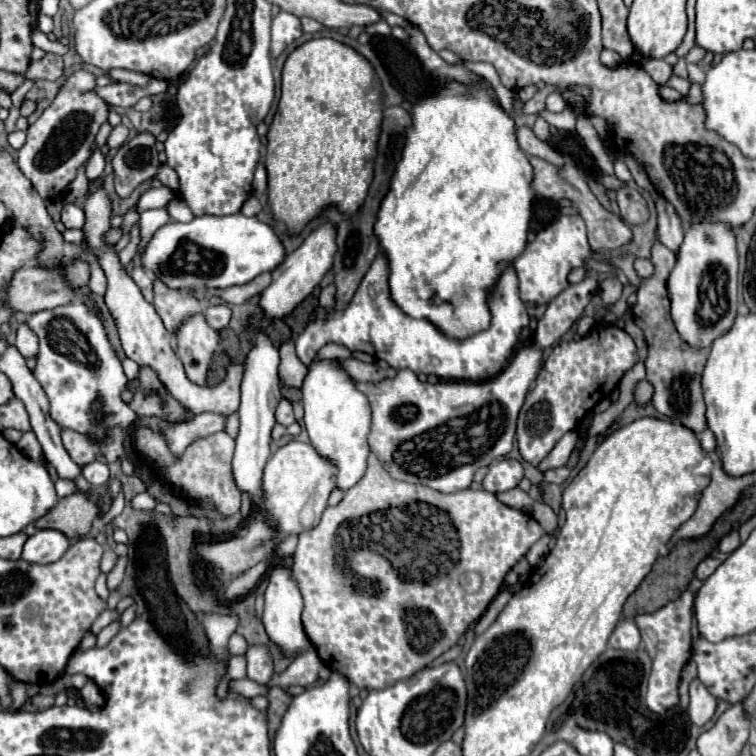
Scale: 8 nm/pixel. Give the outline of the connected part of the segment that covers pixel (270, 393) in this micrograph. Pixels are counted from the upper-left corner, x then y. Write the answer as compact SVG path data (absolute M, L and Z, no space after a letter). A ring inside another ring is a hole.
M258 328L254 334L254 346L250 348L244 360L244 376L240 386L240 432L236 436L236 452L232 458L232 472L236 486L250 496L252 502L260 504L264 498L262 490L262 472L270 458L270 432L276 424L274 410L282 400L280 380L278 380L278 348L272 344L268 334Z

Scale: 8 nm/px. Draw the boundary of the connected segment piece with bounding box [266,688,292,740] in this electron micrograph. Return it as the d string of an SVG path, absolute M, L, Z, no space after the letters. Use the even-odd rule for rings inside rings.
M270 688L268 700L270 700L270 706L268 706L268 712L266 712L268 714L268 728L270 728L270 738L274 740L278 728L280 728L282 716L292 702L292 694L288 694L284 688Z

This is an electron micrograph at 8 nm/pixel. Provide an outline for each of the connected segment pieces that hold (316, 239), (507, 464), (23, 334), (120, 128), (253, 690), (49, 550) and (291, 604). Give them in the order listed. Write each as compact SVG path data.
M324 222L316 230L312 230L306 236L306 240L292 254L288 254L286 260L272 272L272 282L262 292L260 300L260 308L264 310L264 314L270 318L284 318L286 314L290 314L332 268L334 254L336 254L336 224Z
M500 460L500 462L492 462L488 474L484 476L484 490L492 492L492 494L500 494L506 490L512 490L520 484L520 480L524 478L524 468L518 460Z
M26 322L18 324L18 338L16 338L16 348L24 358L36 356L38 354L38 338L36 334L26 326Z
M118 124L118 126L112 128L106 144L108 144L110 148L120 148L120 146L126 142L126 138L128 138L128 128L126 128L124 124Z
M248 678L232 680L230 686L234 688L234 692L238 692L238 694L242 694L246 698L254 698L254 696L260 696L260 694L266 696L268 694L268 686L266 684L256 684L254 680L248 680Z
M38 530L26 540L22 556L32 564L50 564L60 560L68 546L68 538L64 538L64 534L60 534L58 530Z
M276 564L266 572L266 592L264 592L264 614L262 614L262 622L266 626L266 632L270 636L272 642L276 642L276 646L284 652L284 654L294 654L298 650L306 650L310 646L306 632L302 628L300 622L300 614L302 614L302 594L300 588L296 584L296 580L292 578L292 572L288 566L284 564Z

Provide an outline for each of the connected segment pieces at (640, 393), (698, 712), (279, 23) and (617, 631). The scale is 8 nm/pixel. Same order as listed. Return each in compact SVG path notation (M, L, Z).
M646 380L638 382L638 386L636 386L636 394L634 394L634 400L636 400L638 404L646 404L650 398L652 398L652 384L646 382Z
M694 678L690 682L690 706L687 709L690 722L704 726L714 716L714 710L716 710L716 698L698 678Z
M278 12L272 20L272 58L276 58L290 42L294 42L300 36L300 18L290 12Z
M622 618L618 622L618 626L614 628L608 644L612 648L620 648L620 650L636 650L642 644L640 632L636 630L636 624L632 618Z

